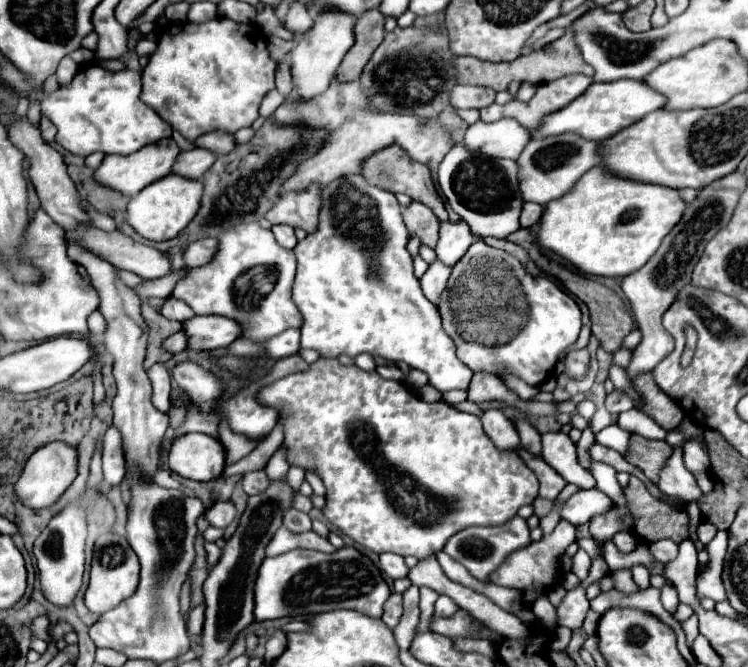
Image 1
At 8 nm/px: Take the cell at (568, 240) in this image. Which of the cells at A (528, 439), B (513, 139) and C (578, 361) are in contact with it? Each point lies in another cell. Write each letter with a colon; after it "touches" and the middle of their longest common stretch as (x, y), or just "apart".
A: apart
B: apart
C: apart

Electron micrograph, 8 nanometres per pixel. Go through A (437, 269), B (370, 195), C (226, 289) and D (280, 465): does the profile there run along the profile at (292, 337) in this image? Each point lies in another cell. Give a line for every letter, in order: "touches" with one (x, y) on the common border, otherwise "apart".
A: apart
B: touches (299, 339)
C: touches (280, 333)
D: apart

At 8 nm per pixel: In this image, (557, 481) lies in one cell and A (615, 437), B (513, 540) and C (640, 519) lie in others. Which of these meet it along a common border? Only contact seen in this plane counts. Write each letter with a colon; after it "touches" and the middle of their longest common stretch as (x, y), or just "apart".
A: apart
B: apart
C: apart

